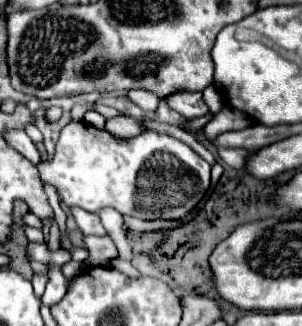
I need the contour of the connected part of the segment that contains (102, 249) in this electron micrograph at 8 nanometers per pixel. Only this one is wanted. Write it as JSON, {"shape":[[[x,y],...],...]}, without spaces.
{"shape":[[[86,236],[84,238],[88,250],[90,250],[90,256],[88,256],[88,264],[90,266],[102,266],[104,262],[112,260],[118,256],[118,250],[112,242],[110,236],[102,236],[102,238],[96,238],[96,236]]]}

